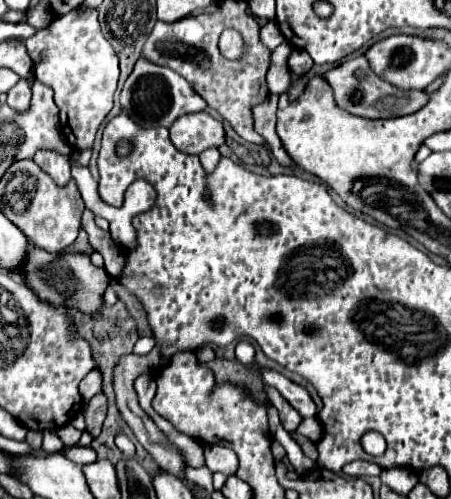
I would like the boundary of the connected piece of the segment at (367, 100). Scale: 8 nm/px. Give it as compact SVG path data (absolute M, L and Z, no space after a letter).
M353 57L329 71L323 73L325 81L329 81L329 87L333 89L333 99L337 103L337 107L345 109L351 115L357 117L365 117L365 119L393 119L393 117L401 117L401 115L409 115L419 111L429 95L425 95L423 91L401 91L393 85L389 85L387 81L379 79L367 65L365 57Z

